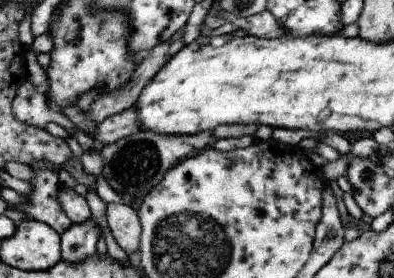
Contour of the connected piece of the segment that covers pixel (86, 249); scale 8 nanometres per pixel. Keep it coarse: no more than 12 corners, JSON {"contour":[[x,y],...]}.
{"contour":[[92,217],[60,236],[62,260],[93,255],[102,229]]}

